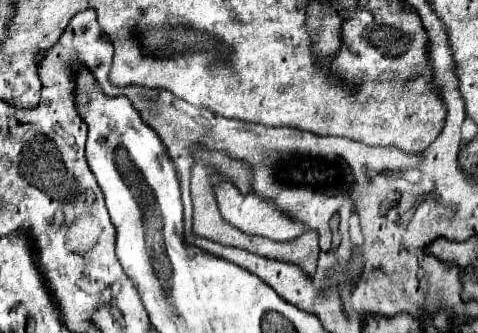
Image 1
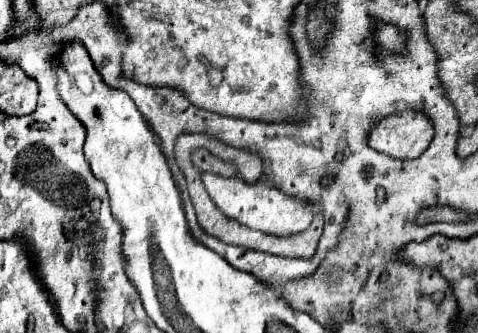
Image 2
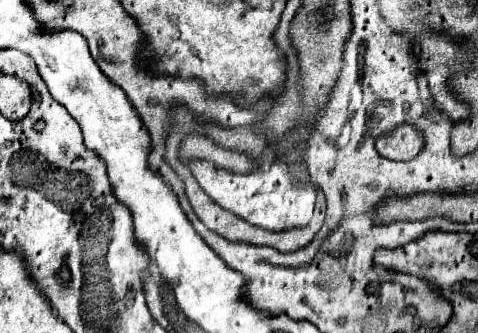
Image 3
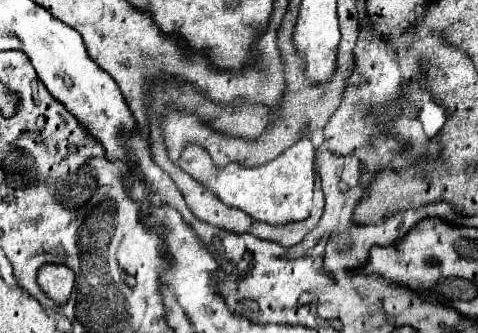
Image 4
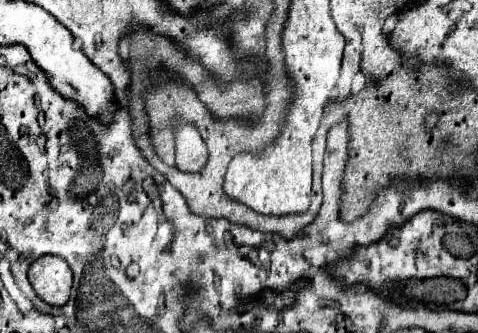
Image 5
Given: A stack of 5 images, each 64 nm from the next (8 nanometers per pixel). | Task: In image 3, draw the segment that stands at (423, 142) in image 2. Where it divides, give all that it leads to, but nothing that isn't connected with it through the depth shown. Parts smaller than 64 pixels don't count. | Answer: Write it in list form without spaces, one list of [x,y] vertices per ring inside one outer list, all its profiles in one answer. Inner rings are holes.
[[[400,126],[396,132],[380,138],[376,144],[376,150],[384,158],[392,160],[410,160],[414,158],[422,148],[422,136],[412,126]]]

